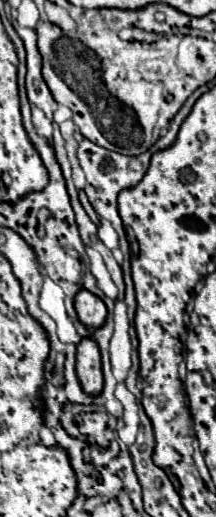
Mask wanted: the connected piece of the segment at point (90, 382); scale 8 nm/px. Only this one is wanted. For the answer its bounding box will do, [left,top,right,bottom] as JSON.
[76,338,102,394]

